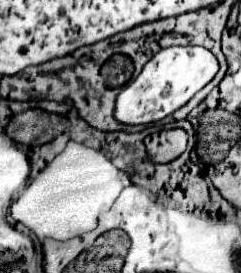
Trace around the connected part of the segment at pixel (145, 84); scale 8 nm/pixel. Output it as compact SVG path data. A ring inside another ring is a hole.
M171 46L157 52L141 70L141 74L121 90L117 96L115 118L123 124L149 124L173 114L177 108L185 106L205 84L209 84L219 72L217 58L201 46ZM159 72L163 76L171 76L169 80L159 80Z

